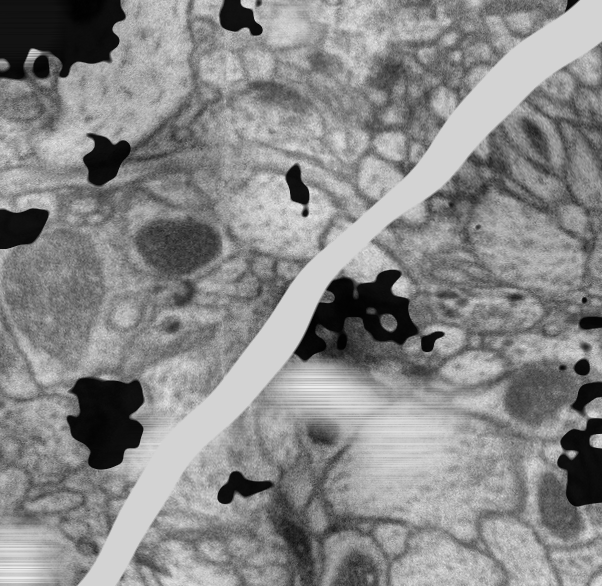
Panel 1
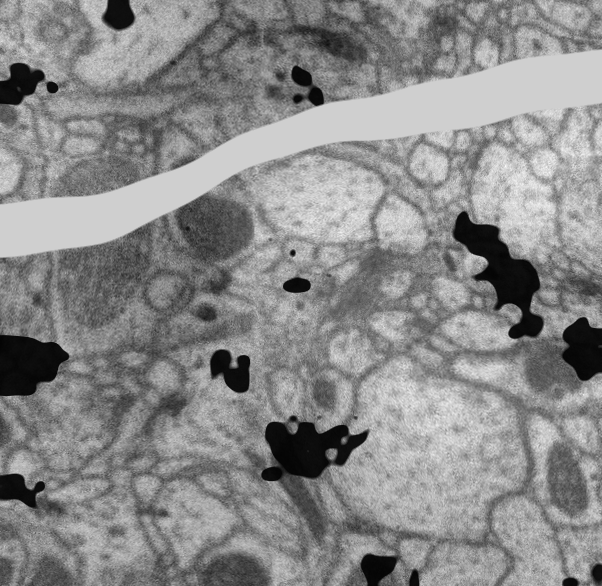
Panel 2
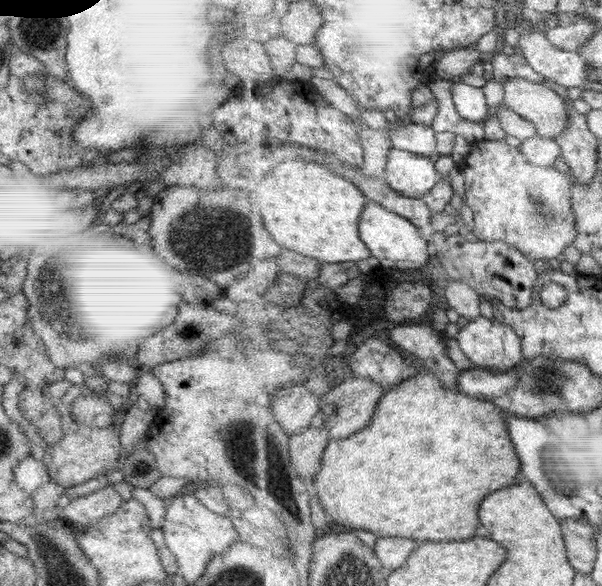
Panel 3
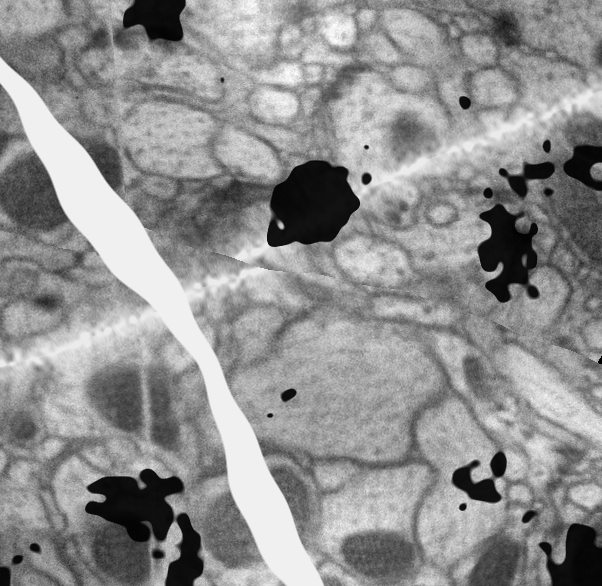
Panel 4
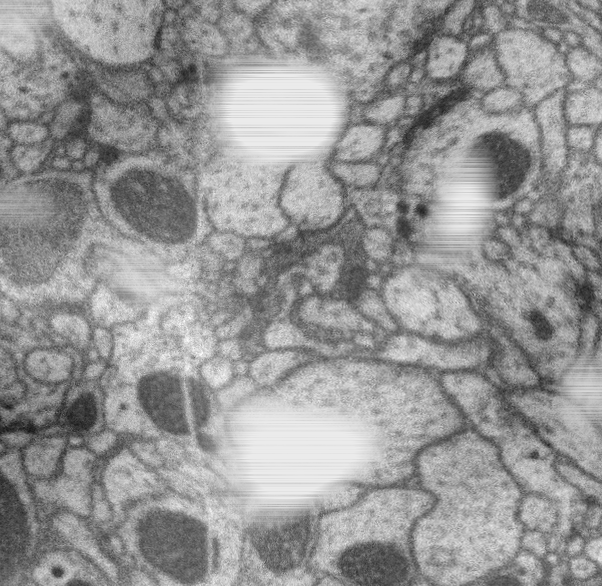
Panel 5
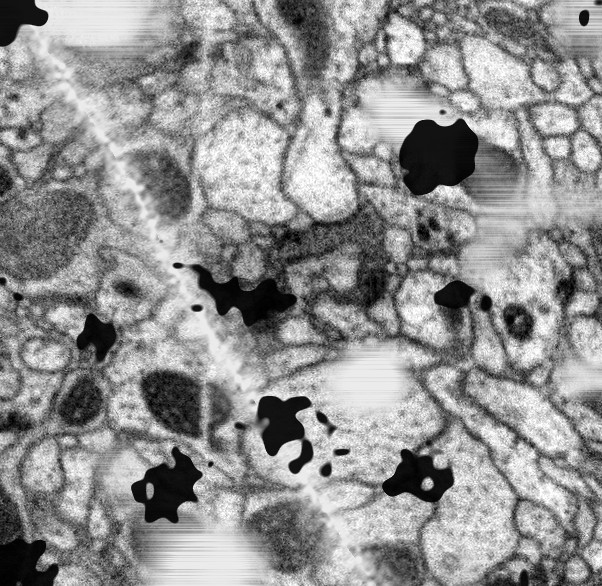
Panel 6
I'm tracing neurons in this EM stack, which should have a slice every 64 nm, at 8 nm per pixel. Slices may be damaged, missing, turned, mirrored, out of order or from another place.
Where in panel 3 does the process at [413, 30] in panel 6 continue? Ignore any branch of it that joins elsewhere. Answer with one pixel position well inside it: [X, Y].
[472, 103]

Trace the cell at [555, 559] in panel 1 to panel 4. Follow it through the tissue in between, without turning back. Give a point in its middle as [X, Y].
[513, 460]

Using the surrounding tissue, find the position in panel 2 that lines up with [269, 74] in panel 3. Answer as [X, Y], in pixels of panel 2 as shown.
[289, 21]

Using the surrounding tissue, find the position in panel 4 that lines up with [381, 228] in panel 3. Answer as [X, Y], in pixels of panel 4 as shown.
[238, 148]

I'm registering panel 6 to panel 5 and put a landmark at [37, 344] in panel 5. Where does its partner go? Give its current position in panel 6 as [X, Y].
[34, 334]

